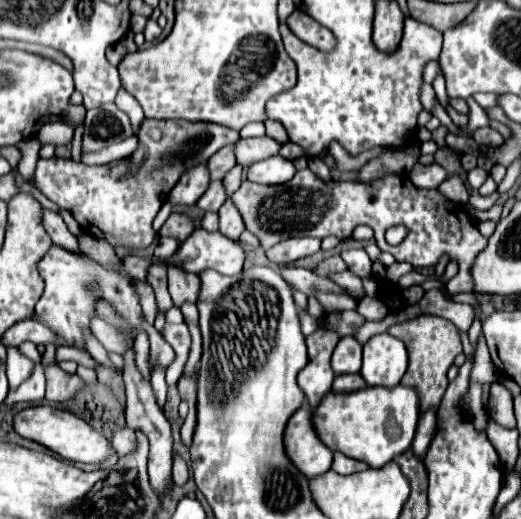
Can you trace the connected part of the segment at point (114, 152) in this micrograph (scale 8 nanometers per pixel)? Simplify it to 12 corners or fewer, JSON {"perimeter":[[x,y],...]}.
{"perimeter":[[138,138],[106,146],[98,152],[82,150],[84,164],[110,164],[128,158]]}

